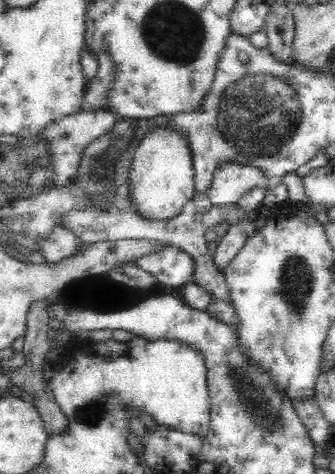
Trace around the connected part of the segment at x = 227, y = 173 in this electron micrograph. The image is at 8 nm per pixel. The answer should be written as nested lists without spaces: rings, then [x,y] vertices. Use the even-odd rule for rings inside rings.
[[[222,165],[210,182],[207,196],[213,206],[238,203],[252,188],[268,191],[276,181],[267,178],[262,170],[250,165]]]

